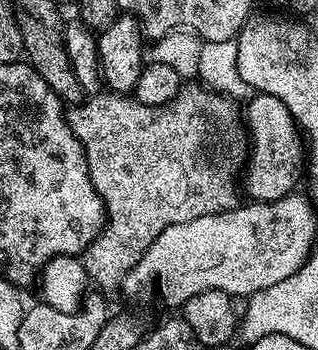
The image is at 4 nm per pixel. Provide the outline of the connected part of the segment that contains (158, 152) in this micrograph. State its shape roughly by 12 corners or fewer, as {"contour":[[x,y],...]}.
{"contour":[[223,94],[67,108],[104,202],[82,253],[121,290],[167,226],[242,203]]}

